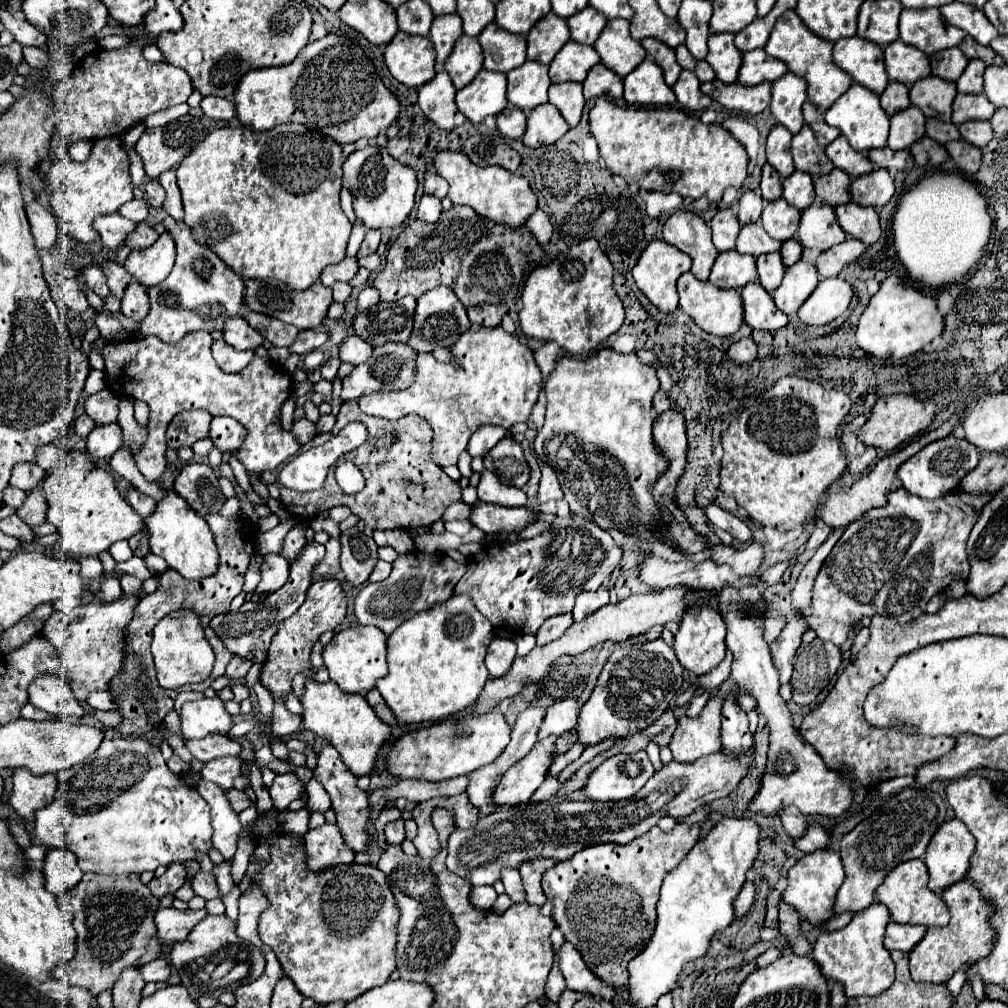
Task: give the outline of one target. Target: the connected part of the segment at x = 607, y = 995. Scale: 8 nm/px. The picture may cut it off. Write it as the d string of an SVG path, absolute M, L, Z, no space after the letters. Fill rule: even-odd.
M564 942L556 950L556 956L558 956L560 972L562 972L562 976L566 980L566 986L570 990L584 992L584 994L590 994L590 996L600 996L604 1000L614 998L616 990L612 990L610 986L604 986L604 982L600 982L600 978L596 978L588 970L588 966L584 966L584 960L580 958L578 950L570 942Z

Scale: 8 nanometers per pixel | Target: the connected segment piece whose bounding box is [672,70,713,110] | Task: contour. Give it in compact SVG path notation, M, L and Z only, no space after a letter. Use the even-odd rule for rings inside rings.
M682 70L678 82L672 90L674 90L678 102L690 110L704 110L713 102L710 96L700 92L700 80L690 70Z

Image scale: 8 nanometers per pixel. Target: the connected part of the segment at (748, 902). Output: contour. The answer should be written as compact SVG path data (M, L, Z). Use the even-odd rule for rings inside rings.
M748 880L742 888L742 892L736 896L734 900L734 910L736 910L736 918L742 918L750 906L754 904L754 892L756 892L756 886L754 886L754 880Z

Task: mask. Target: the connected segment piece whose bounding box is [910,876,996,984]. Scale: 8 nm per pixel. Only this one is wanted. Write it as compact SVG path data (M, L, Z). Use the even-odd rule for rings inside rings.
M966 876L942 892L942 900L948 904L952 916L948 926L928 928L920 946L916 946L916 950L910 952L910 974L916 982L948 982L964 962L978 962L980 958L992 952L996 930L990 926L990 918L996 908L984 902L980 890L974 886L972 880L968 880L970 878Z

